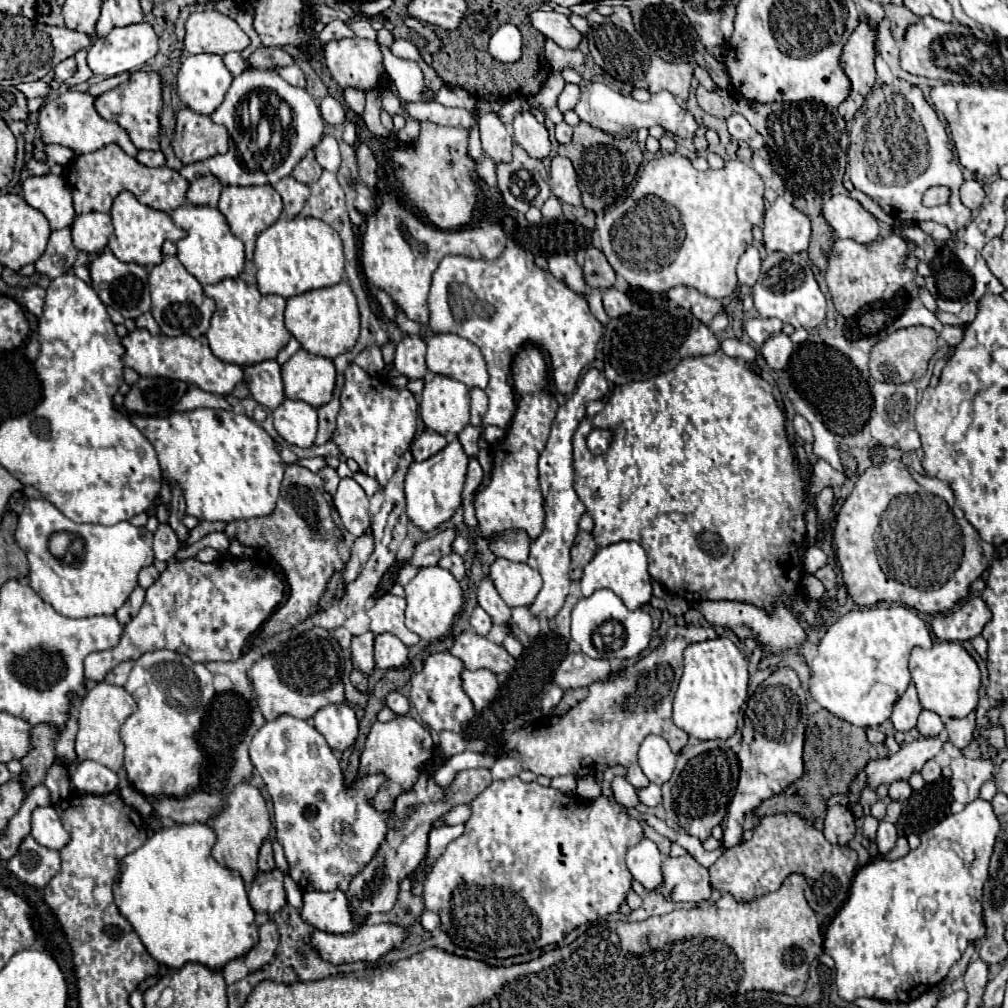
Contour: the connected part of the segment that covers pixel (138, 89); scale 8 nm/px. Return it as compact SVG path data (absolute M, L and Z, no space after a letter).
M155 70L133 72L127 82L97 96L95 108L101 118L123 126L129 132L131 142L139 150L159 150L159 126L161 126L159 114L163 112L163 96L161 96L161 78Z

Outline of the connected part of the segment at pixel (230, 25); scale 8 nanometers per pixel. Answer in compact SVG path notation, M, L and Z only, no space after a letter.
M217 10L193 12L185 28L187 34L183 44L189 54L227 54L235 50L245 50L251 44L249 36L239 28L239 24Z

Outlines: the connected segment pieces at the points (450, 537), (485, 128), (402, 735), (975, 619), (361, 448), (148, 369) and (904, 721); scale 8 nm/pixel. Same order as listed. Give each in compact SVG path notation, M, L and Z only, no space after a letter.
M447 528L447 530L439 532L437 536L419 542L417 548L415 548L415 554L411 558L411 564L419 566L419 568L437 566L439 558L443 558L443 556L453 552L451 544L453 544L455 536L457 536L457 530L455 528Z
M483 112L479 116L479 134L483 150L497 162L511 162L513 150L513 136L501 124L501 120L493 112Z
M397 716L391 722L375 722L373 728L369 730L365 750L361 752L359 772L361 774L383 772L387 776L387 784L379 790L379 794L373 798L371 804L377 810L389 810L393 806L393 800L417 782L419 770L431 758L431 754L433 754L433 740L429 730L411 716Z
M977 596L977 598L969 598L967 602L963 602L961 608L949 614L935 616L933 632L937 634L939 640L963 642L965 638L975 638L989 620L991 620L991 612L985 606L985 602Z
M357 364L347 368L337 428L331 440L339 446L341 454L353 458L365 474L375 478L379 484L389 482L399 458L409 450L413 442L415 422L417 400L407 388L391 388L383 378L369 376Z
M135 328L127 336L121 338L121 346L125 348L123 354L123 364L133 368L141 376L167 376L167 378L177 378L187 384L195 384L205 392L219 394L219 396L229 396L233 388L243 380L243 368L237 364L227 364L219 360L211 348L205 336L191 338L187 334L169 338L165 334L153 336L143 328Z
M909 684L907 692L897 700L897 704L895 704L895 708L893 708L891 722L893 722L895 730L899 730L899 732L909 732L911 728L915 728L921 710L923 710L923 706L921 706L921 702L919 702L919 698L917 698L915 684Z

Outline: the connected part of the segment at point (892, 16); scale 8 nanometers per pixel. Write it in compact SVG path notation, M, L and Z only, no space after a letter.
M887 4L885 6L885 14L891 22L891 30L893 30L893 36L895 40L903 40L905 38L905 32L911 24L919 22L919 16L915 16L911 10L907 10L905 6L893 6L893 4Z

